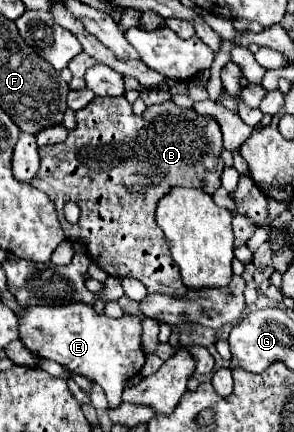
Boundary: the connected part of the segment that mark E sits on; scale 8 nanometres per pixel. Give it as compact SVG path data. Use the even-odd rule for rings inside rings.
M89 304L69 306L27 306L19 312L19 340L39 358L49 358L63 368L97 382L107 396L109 408L121 406L125 382L139 374L145 354L141 350L141 320L123 316L113 320L97 314Z

